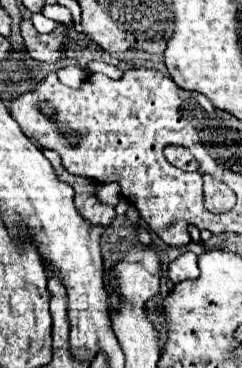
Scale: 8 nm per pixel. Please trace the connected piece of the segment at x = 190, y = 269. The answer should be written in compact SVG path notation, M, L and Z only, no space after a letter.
M183 253L179 255L171 265L169 265L169 277L173 283L185 281L185 279L193 279L197 277L201 271L197 267L197 255L195 253Z

